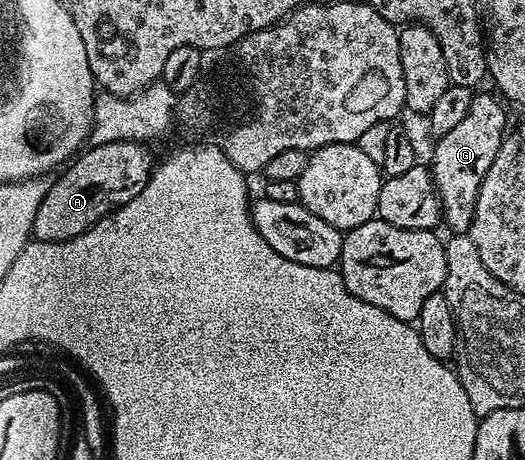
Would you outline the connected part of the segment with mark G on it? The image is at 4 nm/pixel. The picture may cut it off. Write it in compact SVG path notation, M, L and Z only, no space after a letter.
M475 95L472 110L468 110L468 118L459 122L456 130L448 130L448 134L437 137L435 143L438 145L434 148L432 175L442 206L442 220L458 234L469 229L484 174L488 174L488 166L492 166L508 131L506 112L502 109L503 101L497 95L494 96Z

